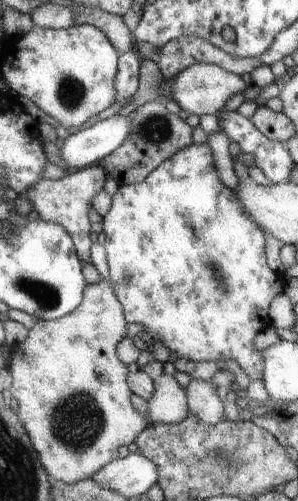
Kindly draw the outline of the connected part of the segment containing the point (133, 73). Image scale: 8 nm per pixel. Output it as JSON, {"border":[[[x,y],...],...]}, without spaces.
{"border":[[[134,48],[119,54],[114,78],[115,102],[134,95],[139,80],[140,62],[141,59]]]}

